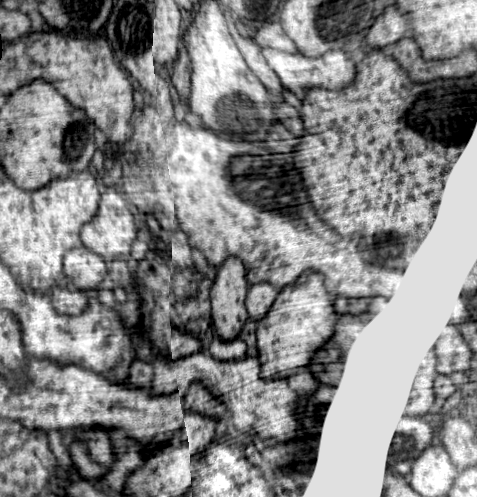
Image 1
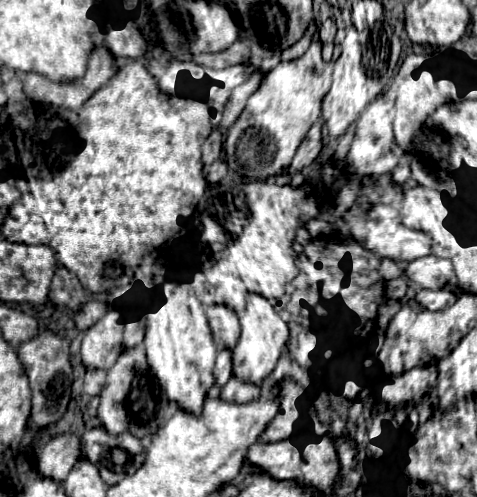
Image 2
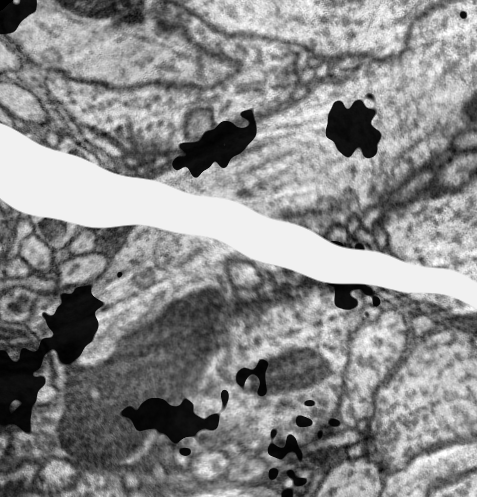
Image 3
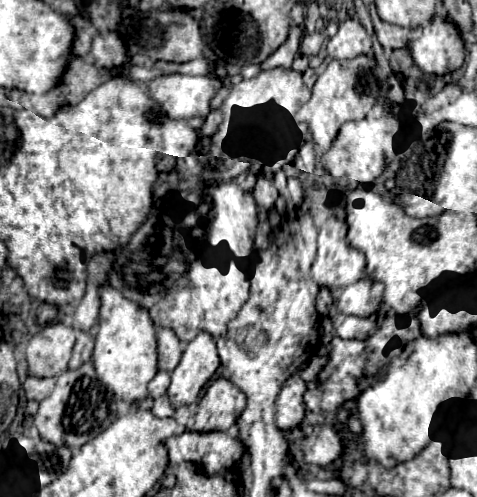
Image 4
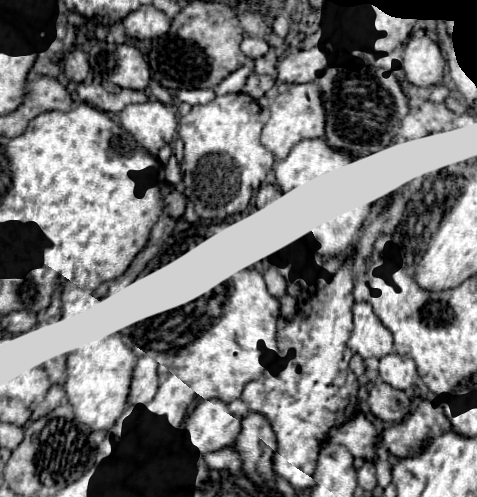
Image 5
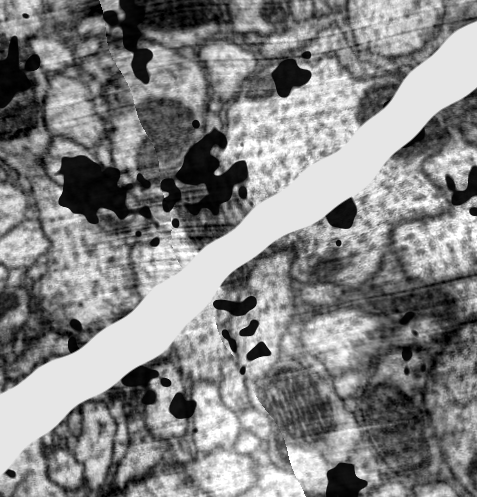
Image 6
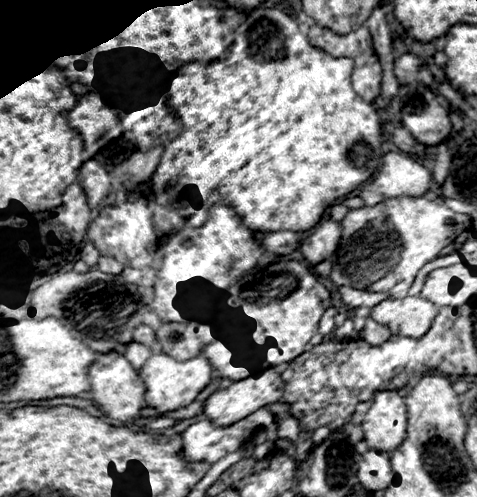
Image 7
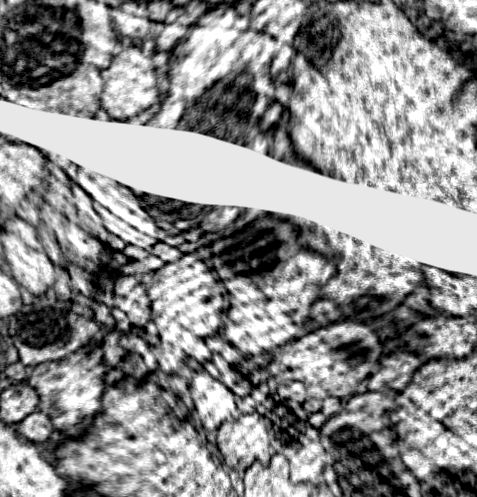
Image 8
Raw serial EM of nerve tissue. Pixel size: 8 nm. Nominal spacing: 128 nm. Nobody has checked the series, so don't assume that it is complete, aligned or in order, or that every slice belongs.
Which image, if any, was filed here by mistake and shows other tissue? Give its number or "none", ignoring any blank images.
3

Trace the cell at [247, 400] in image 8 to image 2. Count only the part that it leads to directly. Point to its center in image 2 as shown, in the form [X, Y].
[234, 392]

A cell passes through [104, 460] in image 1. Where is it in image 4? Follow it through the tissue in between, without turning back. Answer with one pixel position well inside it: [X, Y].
[322, 447]

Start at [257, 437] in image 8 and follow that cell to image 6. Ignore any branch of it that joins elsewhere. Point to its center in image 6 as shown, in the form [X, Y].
[224, 474]

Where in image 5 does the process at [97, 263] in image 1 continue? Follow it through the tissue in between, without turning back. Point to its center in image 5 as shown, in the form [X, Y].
[398, 372]

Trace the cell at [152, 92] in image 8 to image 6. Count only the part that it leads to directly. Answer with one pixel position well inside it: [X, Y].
[70, 118]

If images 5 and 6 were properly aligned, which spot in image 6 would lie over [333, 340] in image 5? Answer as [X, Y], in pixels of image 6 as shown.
[68, 247]

